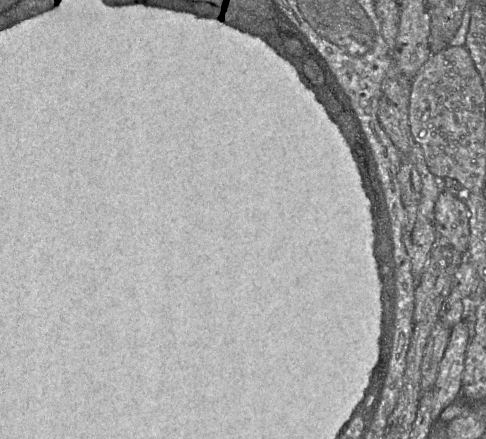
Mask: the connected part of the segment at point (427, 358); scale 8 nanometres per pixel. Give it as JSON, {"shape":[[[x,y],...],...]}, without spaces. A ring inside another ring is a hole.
{"shape":[[[442,321],[434,326],[421,364],[421,389],[422,394],[431,392],[439,371],[440,363],[450,339],[451,329]]]}

